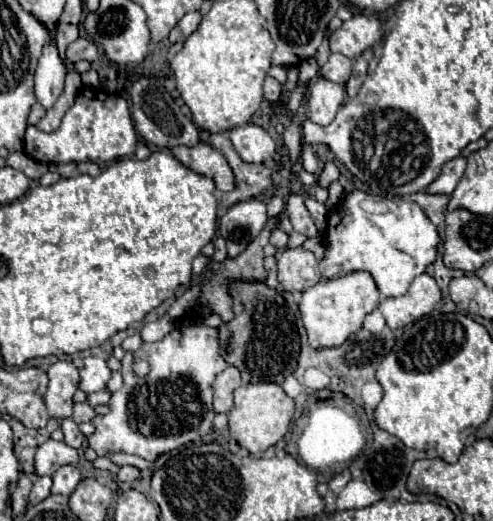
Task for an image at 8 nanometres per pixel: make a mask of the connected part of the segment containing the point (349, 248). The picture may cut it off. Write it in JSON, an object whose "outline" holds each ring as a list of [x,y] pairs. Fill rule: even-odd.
{"outline":[[[353,190],[345,196],[339,212],[333,212],[325,232],[327,254],[321,260],[323,280],[331,280],[355,270],[367,270],[373,274],[377,288],[383,296],[403,296],[415,276],[423,274],[437,258],[437,244],[441,242],[435,224],[425,216],[421,206],[403,198],[383,198],[361,190]],[[353,204],[385,204],[387,214],[351,212]]]}

